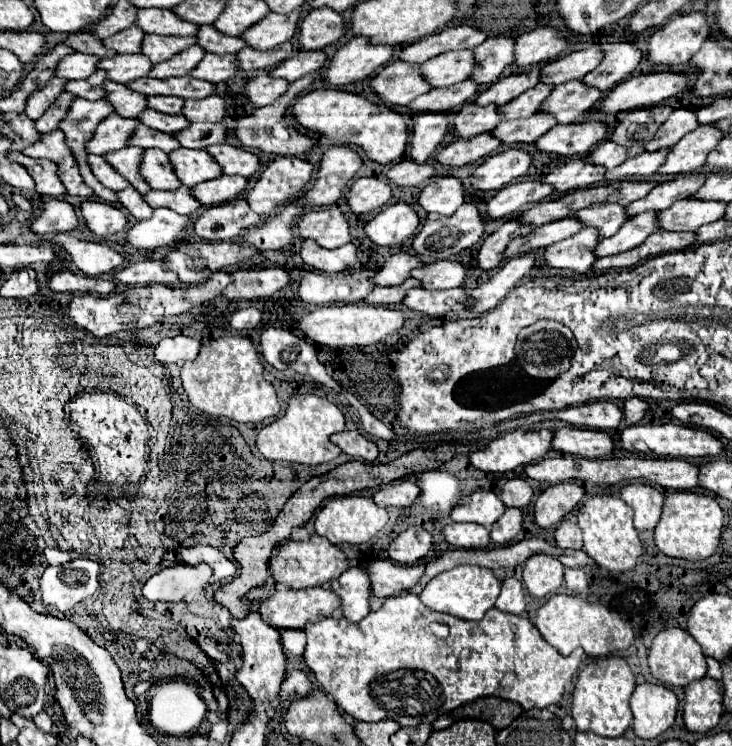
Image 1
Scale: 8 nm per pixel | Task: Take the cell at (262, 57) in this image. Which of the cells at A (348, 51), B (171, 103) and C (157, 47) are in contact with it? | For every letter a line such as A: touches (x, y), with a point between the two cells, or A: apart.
A: apart
B: apart
C: apart

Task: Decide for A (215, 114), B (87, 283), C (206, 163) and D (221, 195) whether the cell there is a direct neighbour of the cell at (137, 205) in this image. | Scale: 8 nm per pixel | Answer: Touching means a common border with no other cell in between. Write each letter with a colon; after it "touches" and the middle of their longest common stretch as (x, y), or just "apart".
A: apart
B: apart
C: apart
D: apart

